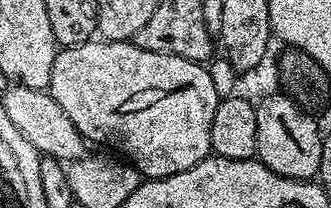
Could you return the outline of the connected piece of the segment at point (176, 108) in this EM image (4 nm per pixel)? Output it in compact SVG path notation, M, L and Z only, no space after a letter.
M94 39L85 42L84 45L70 45L58 52L55 63L51 67L51 79L47 91L55 99L55 103L59 103L59 107L63 107L63 111L67 111L67 119L71 119L71 123L75 123L75 127L81 132L81 136L85 138L86 142L98 141L101 145L110 145L111 148L118 149L122 153L120 156L136 168L142 178L170 177L179 171L187 171L191 167L195 167L211 153L209 148L211 119L215 119L215 107L219 100L219 92L217 93L217 85L213 82L212 75L205 68L206 66L202 62L183 59L179 55L159 55L155 51L143 51L136 43L129 41Z

